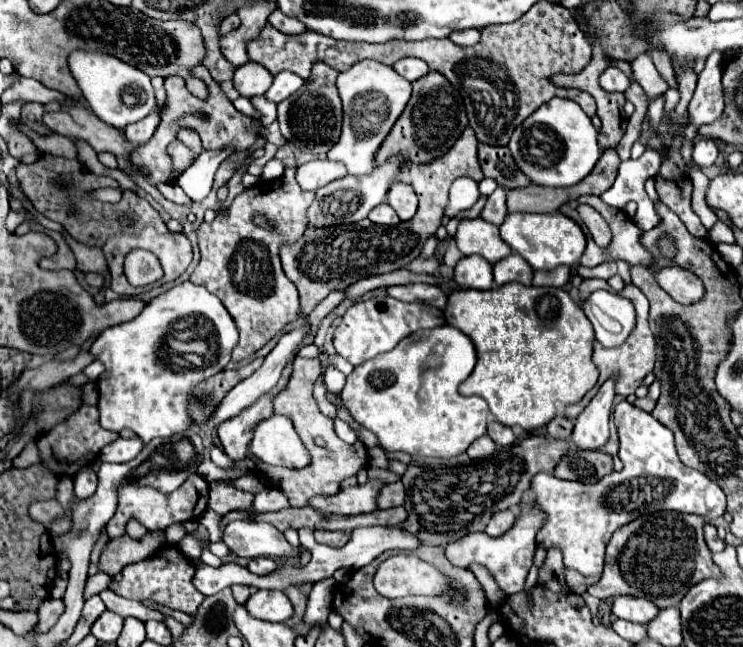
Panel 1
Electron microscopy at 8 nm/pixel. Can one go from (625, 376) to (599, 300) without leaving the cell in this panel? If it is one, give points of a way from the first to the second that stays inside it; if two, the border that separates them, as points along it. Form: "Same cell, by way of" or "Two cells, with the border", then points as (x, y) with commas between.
Two cells, with the border (595, 340), (598, 340), (599, 344), (607, 348), (619, 347), (626, 342), (630, 333), (634, 330), (635, 320)

